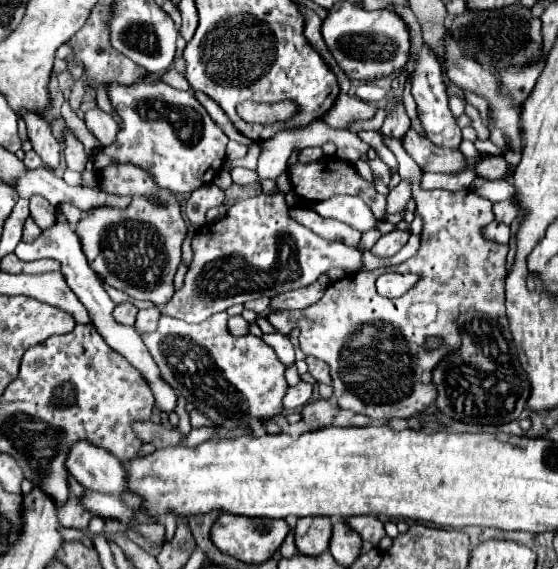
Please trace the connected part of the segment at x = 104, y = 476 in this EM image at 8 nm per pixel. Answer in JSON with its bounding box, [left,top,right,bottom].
[66,440,126,494]

